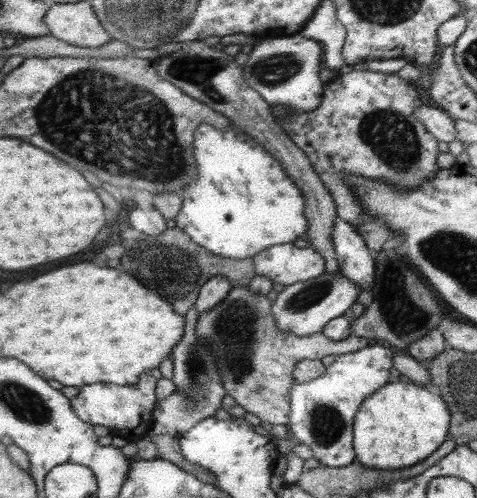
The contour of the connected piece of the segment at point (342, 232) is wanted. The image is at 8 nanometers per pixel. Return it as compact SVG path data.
M337 216L331 236L340 271L362 290L374 287L375 262L356 226Z

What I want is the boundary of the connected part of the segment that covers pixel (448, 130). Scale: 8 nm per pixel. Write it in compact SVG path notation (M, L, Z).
M422 102L422 105L414 109L414 116L424 124L436 141L450 143L456 139L454 119L444 109L434 106L434 103L426 105Z

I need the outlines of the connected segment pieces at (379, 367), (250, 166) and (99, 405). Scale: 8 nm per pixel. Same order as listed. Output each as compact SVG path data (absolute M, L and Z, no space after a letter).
M373 342L362 350L344 355L324 356L326 373L315 380L298 383L290 388L289 436L310 447L320 466L342 468L356 462L353 447L353 422L360 404L380 387L389 383L394 349Z
M232 122L222 128L206 123L200 124L195 142L198 178L196 182L184 187L186 196L177 224L192 235L196 244L223 257L245 259L277 244L297 243L297 238L308 230L304 195L300 188L296 187L296 183L288 178L282 164L266 151L264 145L260 145L251 134L238 129Z
M152 374L144 376L144 380L140 380L140 384L84 386L80 395L73 400L73 406L80 418L92 424L106 426L113 433L121 435L128 441L135 441L151 433L152 420L154 420L154 414L159 404L156 388L158 388L158 378Z

